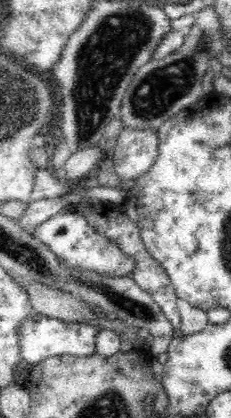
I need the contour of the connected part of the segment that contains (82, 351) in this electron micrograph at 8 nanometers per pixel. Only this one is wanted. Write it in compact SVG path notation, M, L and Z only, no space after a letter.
M32 313L30 319L24 319L18 325L18 338L20 338L20 354L29 364L36 366L48 357L61 357L74 355L87 357L95 353L95 335L97 327L93 323L66 323L65 321L44 317L40 313Z

